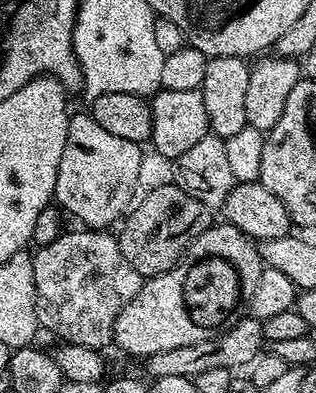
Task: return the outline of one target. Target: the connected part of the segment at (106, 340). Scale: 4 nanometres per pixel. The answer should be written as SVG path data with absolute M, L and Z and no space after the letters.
M102 228L67 229L52 244L33 251L36 316L43 331L51 330L63 343L102 350L111 345L116 316L140 292L144 276L124 260L117 237Z

